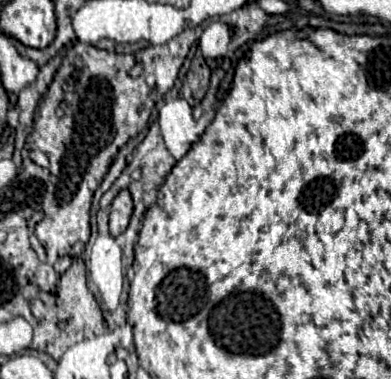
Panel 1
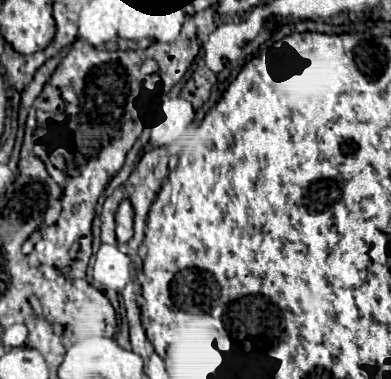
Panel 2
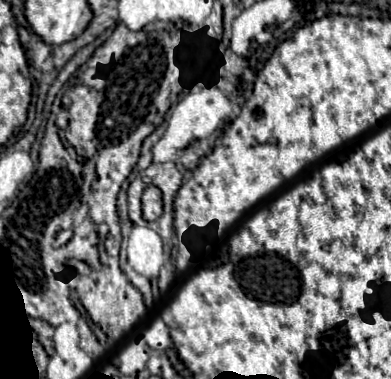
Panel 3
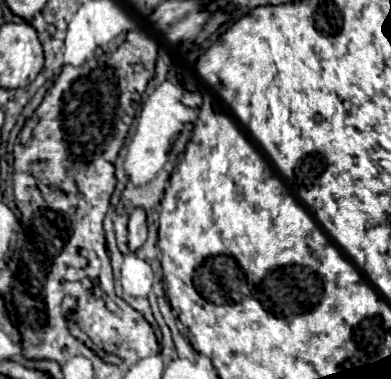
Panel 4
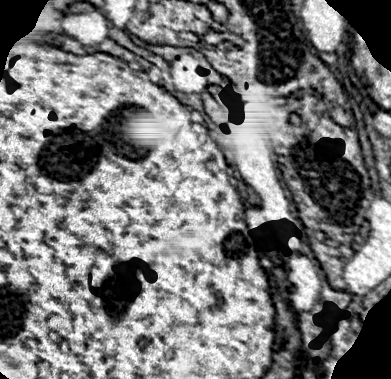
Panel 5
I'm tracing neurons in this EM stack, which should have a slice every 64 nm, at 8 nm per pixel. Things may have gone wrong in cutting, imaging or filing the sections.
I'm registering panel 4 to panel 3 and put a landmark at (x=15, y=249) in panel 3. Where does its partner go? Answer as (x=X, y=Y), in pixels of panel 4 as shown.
(x=18, y=298)

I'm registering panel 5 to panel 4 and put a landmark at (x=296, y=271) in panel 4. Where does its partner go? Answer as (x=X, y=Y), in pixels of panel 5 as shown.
(x=71, y=175)

